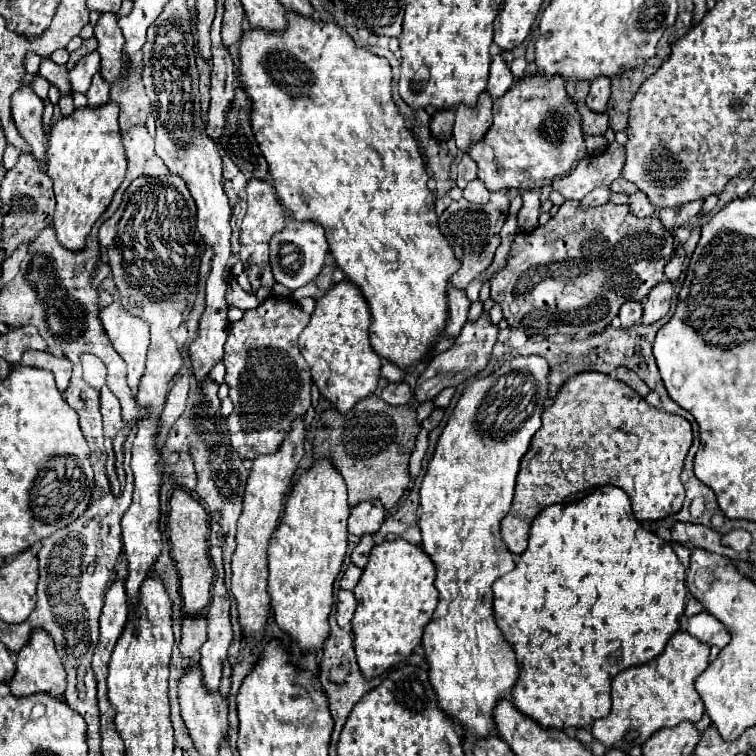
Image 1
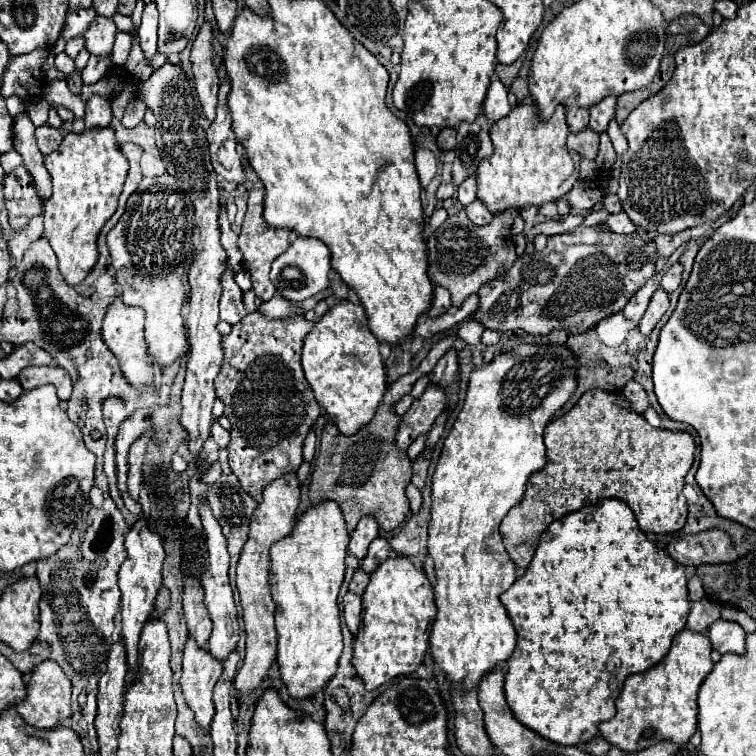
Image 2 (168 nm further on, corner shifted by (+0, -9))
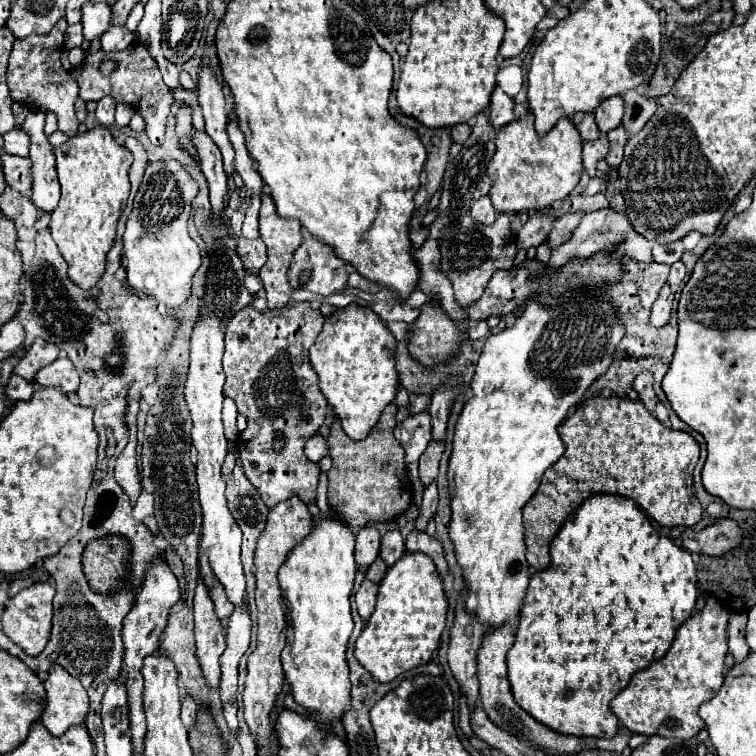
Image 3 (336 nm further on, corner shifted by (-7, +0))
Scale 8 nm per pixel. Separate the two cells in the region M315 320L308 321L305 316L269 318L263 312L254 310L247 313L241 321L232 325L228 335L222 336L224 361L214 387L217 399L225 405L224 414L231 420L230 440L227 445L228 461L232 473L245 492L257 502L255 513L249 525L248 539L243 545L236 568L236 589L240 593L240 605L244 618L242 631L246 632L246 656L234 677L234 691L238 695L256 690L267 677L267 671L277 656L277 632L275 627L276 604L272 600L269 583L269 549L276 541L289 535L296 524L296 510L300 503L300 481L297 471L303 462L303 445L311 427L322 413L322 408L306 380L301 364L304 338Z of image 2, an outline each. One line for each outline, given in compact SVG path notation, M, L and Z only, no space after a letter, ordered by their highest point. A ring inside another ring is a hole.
M254 310L232 325L228 335L222 336L225 356L221 371L215 377L214 387L217 399L225 405L223 415L231 420L232 429L227 445L228 461L242 488L256 502L260 502L265 485L284 474L298 471L303 462L303 445L308 432L322 413L301 364L304 338L312 331L314 325L315 320L308 321L302 315L269 318L263 312Z
M290 472L284 474L284 476L277 477L275 481L268 483L262 488L262 497L260 502L257 502L255 513L252 514L252 518L249 525L248 539L243 545L243 549L240 552L238 560L238 567L236 568L236 589L240 593L240 605L242 606L242 617L244 618L242 631L246 632L246 656L242 660L242 667L240 667L236 676L234 677L234 691L238 695L248 693L256 690L259 687L260 682L267 677L267 671L272 662L275 662L277 656L277 632L275 627L275 613L277 611L276 604L272 600L269 583L269 549L272 544L276 544L276 541L289 535L296 524L296 510L298 509L298 503L300 503L300 481L296 475L296 472Z

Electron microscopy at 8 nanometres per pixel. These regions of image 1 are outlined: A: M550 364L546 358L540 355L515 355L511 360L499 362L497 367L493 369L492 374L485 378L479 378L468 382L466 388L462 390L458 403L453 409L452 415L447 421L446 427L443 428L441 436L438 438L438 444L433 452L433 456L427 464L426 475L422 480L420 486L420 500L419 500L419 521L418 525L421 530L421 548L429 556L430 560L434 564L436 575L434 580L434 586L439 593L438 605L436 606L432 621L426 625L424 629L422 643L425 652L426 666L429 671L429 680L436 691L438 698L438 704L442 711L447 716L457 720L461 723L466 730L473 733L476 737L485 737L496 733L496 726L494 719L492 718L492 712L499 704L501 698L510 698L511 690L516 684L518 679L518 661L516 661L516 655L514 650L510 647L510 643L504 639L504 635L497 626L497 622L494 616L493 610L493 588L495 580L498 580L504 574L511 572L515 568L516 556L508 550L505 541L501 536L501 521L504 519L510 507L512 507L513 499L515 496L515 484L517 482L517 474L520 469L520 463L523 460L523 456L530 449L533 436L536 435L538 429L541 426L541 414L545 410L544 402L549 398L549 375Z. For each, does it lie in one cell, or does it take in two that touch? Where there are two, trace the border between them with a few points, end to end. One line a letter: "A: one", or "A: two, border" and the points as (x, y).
A: one

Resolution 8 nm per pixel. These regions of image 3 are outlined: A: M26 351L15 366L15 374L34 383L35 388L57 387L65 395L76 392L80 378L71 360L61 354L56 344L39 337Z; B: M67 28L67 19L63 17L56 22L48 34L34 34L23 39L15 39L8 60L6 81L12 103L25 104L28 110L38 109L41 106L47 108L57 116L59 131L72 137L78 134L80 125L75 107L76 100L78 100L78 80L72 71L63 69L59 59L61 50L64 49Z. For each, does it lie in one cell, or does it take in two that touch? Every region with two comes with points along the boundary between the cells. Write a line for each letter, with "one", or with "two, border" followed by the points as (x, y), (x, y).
A: two, border (61, 356), (44, 365), (34, 375), (34, 382)
B: one

